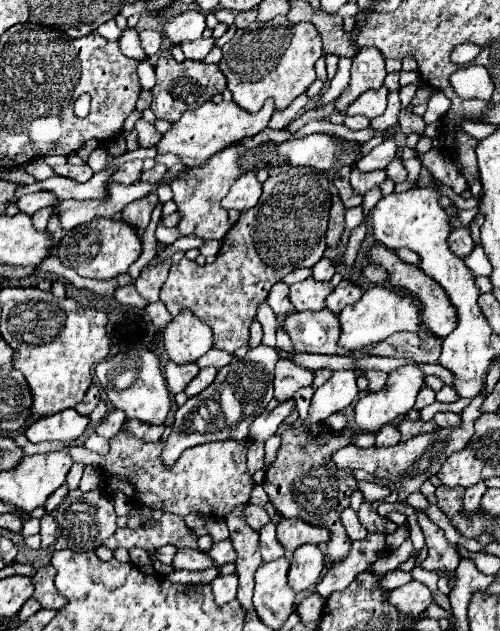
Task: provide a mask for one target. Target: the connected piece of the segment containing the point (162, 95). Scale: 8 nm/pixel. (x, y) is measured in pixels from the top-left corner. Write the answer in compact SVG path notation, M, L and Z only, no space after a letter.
M165 50L159 56L155 72L157 72L157 84L151 90L153 92L151 110L159 120L167 120L167 122L177 122L183 112L201 106L203 102L211 100L213 94L223 92L225 86L227 86L227 80L221 74L217 64L203 64L203 62L197 62L197 60L185 60L185 62L179 64L179 62L173 60L169 50Z

